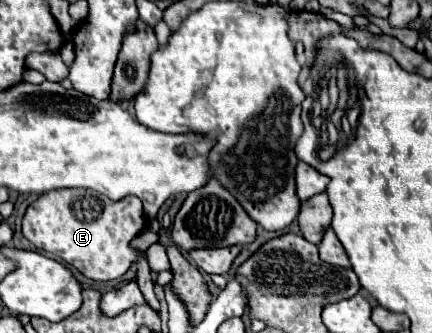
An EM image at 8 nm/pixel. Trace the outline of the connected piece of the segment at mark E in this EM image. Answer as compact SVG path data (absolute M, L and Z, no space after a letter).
M66 188L40 194L28 206L22 220L22 232L36 248L54 254L80 270L86 278L100 282L124 276L138 260L140 252L132 248L130 242L146 226L148 218L136 196L126 196L114 202L100 192L84 188Z

